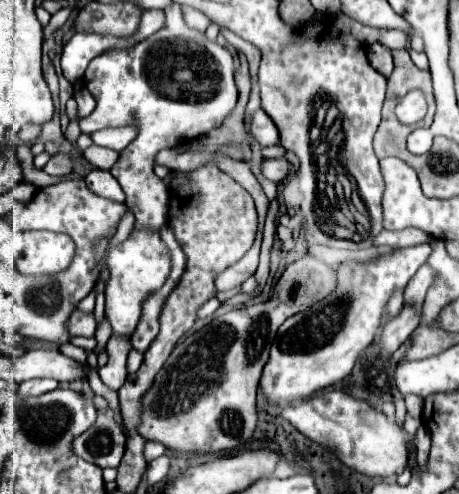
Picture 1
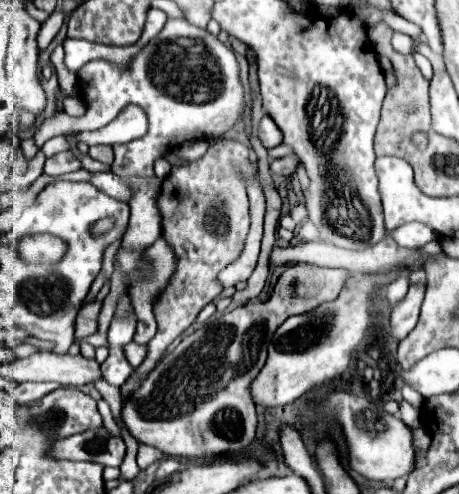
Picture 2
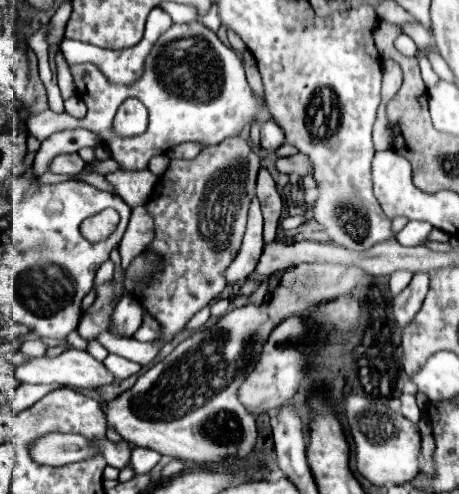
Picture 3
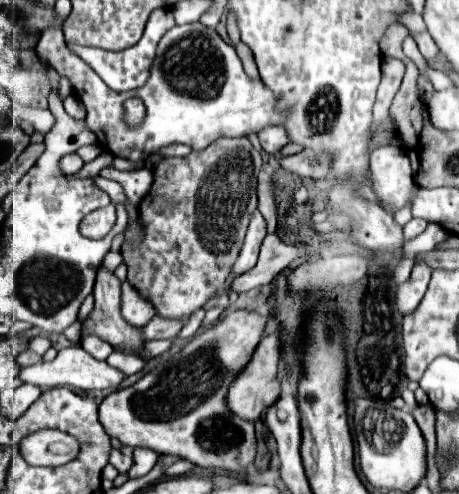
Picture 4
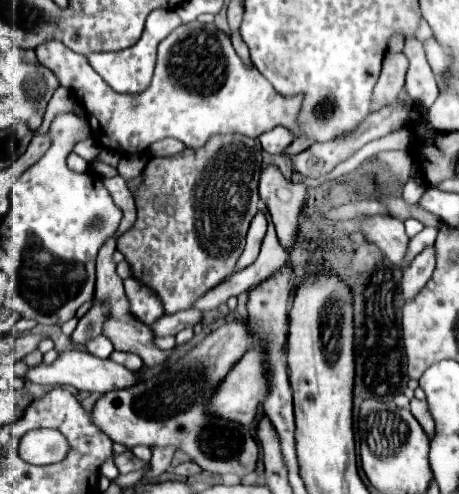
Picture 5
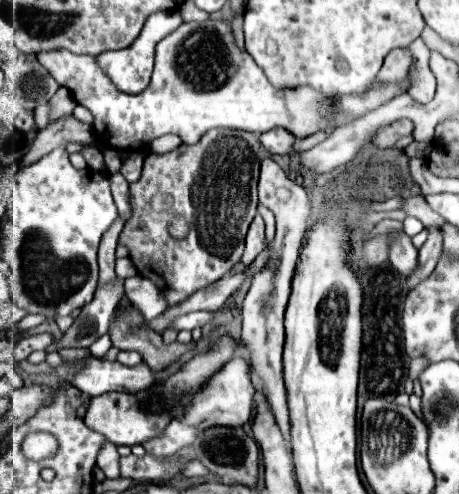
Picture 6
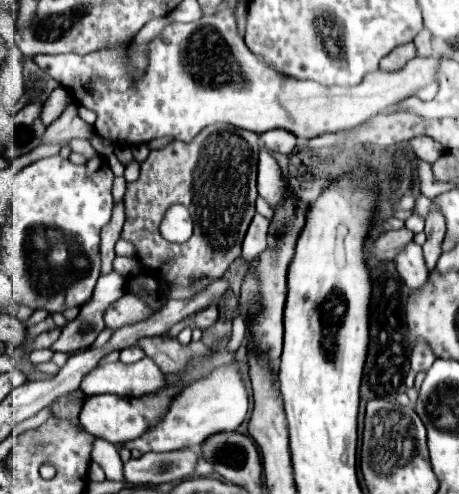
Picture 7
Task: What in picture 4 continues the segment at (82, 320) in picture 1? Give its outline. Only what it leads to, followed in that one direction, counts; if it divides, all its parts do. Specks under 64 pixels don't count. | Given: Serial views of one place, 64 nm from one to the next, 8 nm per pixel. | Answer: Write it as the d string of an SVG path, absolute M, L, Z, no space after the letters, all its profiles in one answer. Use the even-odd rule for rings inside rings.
M100 264L98 268L98 276L96 276L96 284L94 284L94 310L92 314L88 316L88 320L84 322L86 330L90 334L96 334L98 338L102 340L108 340L114 348L120 348L120 350L126 350L126 352L136 352L136 354L142 354L144 350L144 338L142 338L142 328L134 328L130 326L122 314L120 314L120 304L122 304L122 290L120 290L120 280L116 278L114 272L106 270L104 264Z

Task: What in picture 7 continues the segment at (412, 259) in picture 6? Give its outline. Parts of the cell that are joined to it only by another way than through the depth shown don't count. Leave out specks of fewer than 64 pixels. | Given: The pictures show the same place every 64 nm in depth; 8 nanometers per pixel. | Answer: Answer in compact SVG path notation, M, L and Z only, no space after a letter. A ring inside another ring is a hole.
M408 244L402 254L396 256L396 270L402 276L404 284L410 288L410 292L420 290L428 280L428 268L422 256L422 248L416 244Z

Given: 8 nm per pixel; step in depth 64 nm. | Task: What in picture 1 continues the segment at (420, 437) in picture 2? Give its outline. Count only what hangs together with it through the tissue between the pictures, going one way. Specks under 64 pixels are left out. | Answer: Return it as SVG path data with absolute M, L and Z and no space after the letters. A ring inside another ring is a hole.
M420 426L416 430L416 436L414 436L412 444L418 450L418 466L424 466L426 460L428 460L428 452L430 452L430 434L428 434L428 430L424 426Z

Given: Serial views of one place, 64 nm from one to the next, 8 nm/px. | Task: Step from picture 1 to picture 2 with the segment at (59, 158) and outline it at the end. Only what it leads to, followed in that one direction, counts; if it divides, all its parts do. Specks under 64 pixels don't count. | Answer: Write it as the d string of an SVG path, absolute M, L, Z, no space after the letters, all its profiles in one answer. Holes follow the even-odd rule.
M60 152L52 158L48 158L44 164L44 172L50 176L62 176L68 172L76 172L80 168L82 168L82 164L72 152Z

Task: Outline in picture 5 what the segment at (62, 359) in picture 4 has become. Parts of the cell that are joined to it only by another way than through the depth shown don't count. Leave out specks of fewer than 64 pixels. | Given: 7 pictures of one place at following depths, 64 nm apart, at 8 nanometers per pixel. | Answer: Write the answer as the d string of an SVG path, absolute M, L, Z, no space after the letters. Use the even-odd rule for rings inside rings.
M70 350L70 352L64 352L58 356L58 360L54 364L40 364L40 366L34 366L30 368L30 372L26 374L26 378L30 382L38 382L38 384L68 384L68 386L74 386L76 390L84 390L84 392L110 392L110 390L122 390L122 388L132 388L140 382L140 374L138 372L132 372L128 368L124 368L122 364L116 364L112 362L110 358L102 360L102 358L96 358L88 352L80 352L80 350Z

